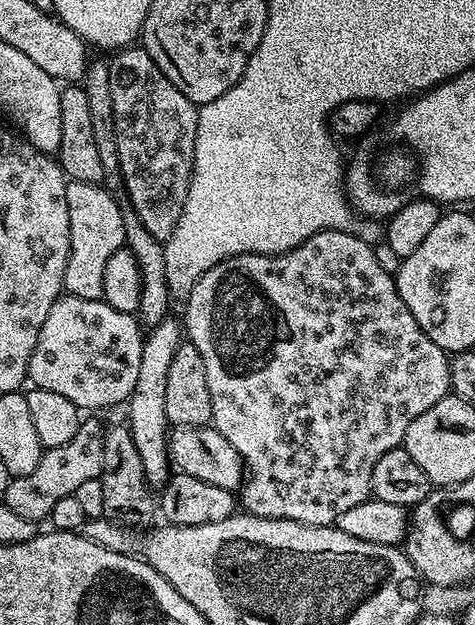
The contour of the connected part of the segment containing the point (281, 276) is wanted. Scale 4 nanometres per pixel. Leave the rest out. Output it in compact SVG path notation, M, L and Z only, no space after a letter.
M328 229L322 233L311 235L302 245L296 245L290 253L273 253L269 257L262 253L244 253L243 255L235 255L234 257L224 257L218 265L211 267L211 271L204 273L193 284L191 295L183 303L183 309L185 309L183 329L187 334L188 344L194 345L199 351L199 355L203 355L203 367L207 367L207 391L211 391L211 411L213 412L212 428L217 429L219 435L223 435L223 439L227 439L227 443L231 443L231 447L235 447L239 451L241 458L245 460L245 472L247 476L239 490L239 505L246 513L253 513L257 517L266 517L267 519L298 521L299 523L307 523L308 525L334 524L339 519L339 515L343 515L343 511L351 511L351 507L359 507L359 503L370 500L371 471L375 471L375 463L379 463L379 459L384 453L398 448L404 442L407 435L407 427L410 423L419 415L423 415L423 411L427 411L427 407L435 407L435 403L439 403L439 399L450 396L450 354L446 353L444 349L440 349L435 343L431 343L431 339L427 339L427 335L421 330L419 323L415 323L415 315L411 315L411 311L407 311L407 303L403 303L403 299L399 295L394 274L390 270L388 273L381 266L381 261L377 258L377 253L373 249L376 248L370 242L359 239L354 233L344 233L343 231Z

